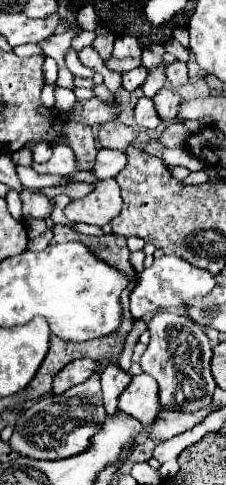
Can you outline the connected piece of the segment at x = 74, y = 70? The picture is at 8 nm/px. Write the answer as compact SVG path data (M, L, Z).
M70 48L65 55L65 64L69 71L74 75L79 75L82 78L89 78L94 75L94 72L83 66L78 58L77 52Z

